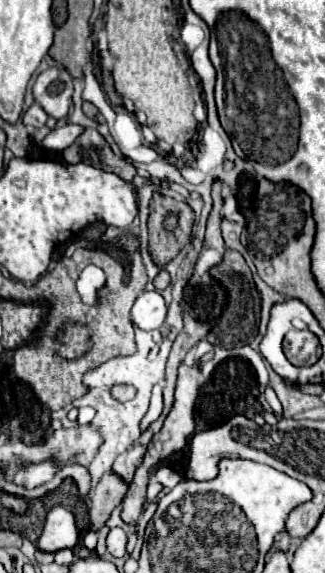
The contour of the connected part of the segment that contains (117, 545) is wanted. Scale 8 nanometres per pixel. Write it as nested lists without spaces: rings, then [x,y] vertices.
[[[118,527],[118,535],[108,535],[106,543],[108,543],[108,551],[110,551],[114,557],[118,557],[118,555],[124,555],[124,553],[126,553],[125,531]]]

